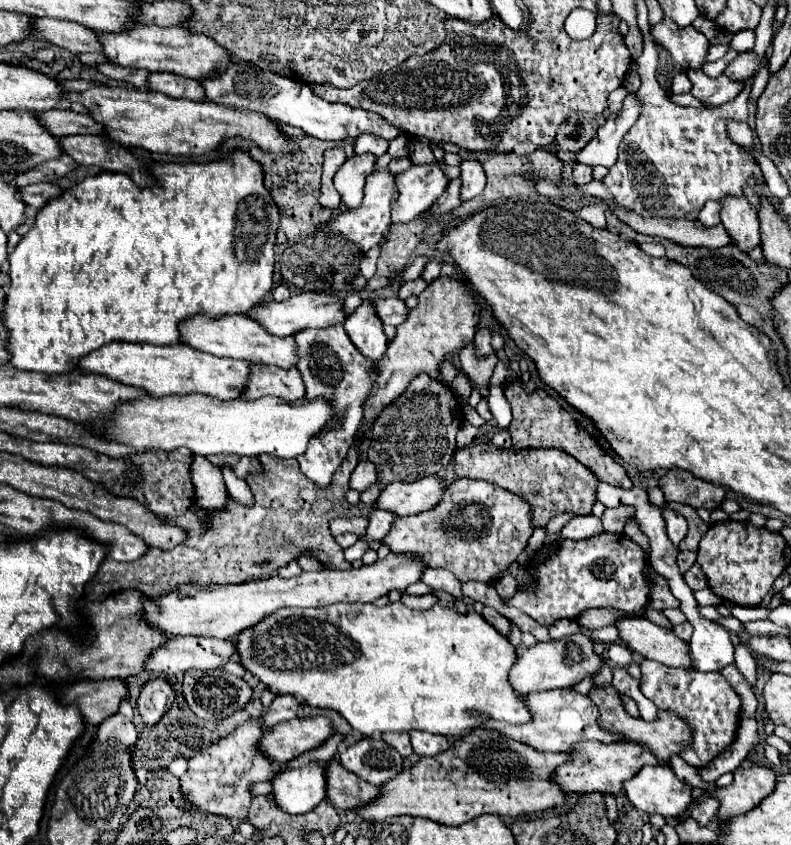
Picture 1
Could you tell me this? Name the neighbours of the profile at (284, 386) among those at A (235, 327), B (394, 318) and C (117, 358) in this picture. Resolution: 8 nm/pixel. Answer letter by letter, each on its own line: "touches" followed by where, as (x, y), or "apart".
A: touches (272, 364)
B: apart
C: touches (247, 379)

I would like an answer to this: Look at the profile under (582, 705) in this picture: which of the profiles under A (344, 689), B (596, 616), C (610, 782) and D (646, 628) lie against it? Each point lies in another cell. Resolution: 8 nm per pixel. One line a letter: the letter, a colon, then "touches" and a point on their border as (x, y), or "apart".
A: touches (508, 721)
B: apart
C: touches (593, 740)
D: apart

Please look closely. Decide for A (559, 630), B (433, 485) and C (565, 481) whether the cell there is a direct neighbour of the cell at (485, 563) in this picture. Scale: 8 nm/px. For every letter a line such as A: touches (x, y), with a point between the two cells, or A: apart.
A: apart
B: touches (426, 509)
C: touches (507, 491)

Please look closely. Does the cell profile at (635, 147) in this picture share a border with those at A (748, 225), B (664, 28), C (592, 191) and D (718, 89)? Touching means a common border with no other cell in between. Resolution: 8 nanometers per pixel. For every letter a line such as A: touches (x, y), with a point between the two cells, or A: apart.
A: touches (731, 195)
B: touches (652, 40)
C: touches (607, 190)
D: touches (733, 99)

